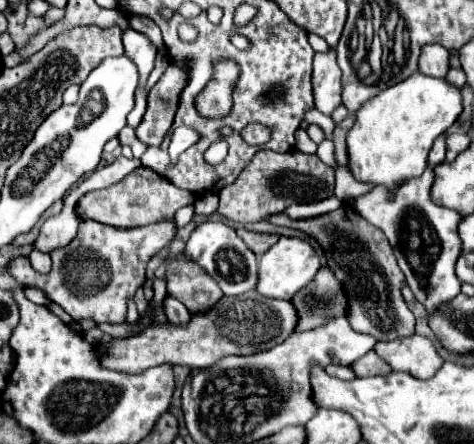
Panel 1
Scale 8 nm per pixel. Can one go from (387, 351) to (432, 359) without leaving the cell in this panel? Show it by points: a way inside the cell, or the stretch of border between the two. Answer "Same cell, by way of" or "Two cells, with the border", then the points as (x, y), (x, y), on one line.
Same cell, by way of (410, 358)

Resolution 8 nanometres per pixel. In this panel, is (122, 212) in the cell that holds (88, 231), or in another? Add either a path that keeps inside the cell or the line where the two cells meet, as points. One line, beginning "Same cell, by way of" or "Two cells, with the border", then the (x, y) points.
Two cells, with the border (79, 218), (95, 219), (96, 221), (99, 221), (100, 223), (106, 225), (123, 228), (143, 227), (146, 225), (162, 222), (163, 220), (173, 220)

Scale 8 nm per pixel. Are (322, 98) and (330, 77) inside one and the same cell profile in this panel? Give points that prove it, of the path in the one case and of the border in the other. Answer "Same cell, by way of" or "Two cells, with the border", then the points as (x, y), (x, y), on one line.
Same cell, by way of (326, 88)

